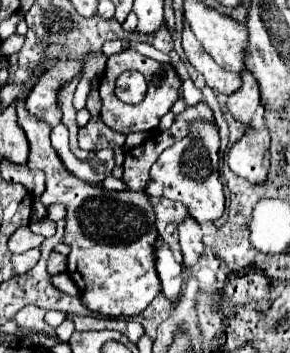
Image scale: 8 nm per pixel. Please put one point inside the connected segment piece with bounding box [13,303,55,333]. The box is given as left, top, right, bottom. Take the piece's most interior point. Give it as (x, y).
(31, 316)

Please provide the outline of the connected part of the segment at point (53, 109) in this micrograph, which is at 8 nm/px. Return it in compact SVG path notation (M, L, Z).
M59 61L53 65L53 69L45 71L25 99L27 111L39 121L49 123L51 127L59 125L57 91L63 85L63 81L71 79L75 73L79 73L79 69L79 61Z

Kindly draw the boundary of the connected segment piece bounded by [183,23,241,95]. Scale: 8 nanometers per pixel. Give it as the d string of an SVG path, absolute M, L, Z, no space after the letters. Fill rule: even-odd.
M185 23L185 29L183 29L183 49L185 49L185 55L187 55L189 63L205 77L207 85L211 89L215 89L217 93L231 95L241 87L241 77L237 77L235 73L223 71L211 59L211 55L207 55L203 51L201 43L195 39L195 35L193 35L193 31L191 31L191 27L187 23Z

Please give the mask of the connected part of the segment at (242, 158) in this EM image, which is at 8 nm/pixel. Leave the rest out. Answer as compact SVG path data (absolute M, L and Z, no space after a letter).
M247 129L245 135L229 149L227 163L235 175L249 179L253 185L261 185L269 177L271 167L267 129Z

